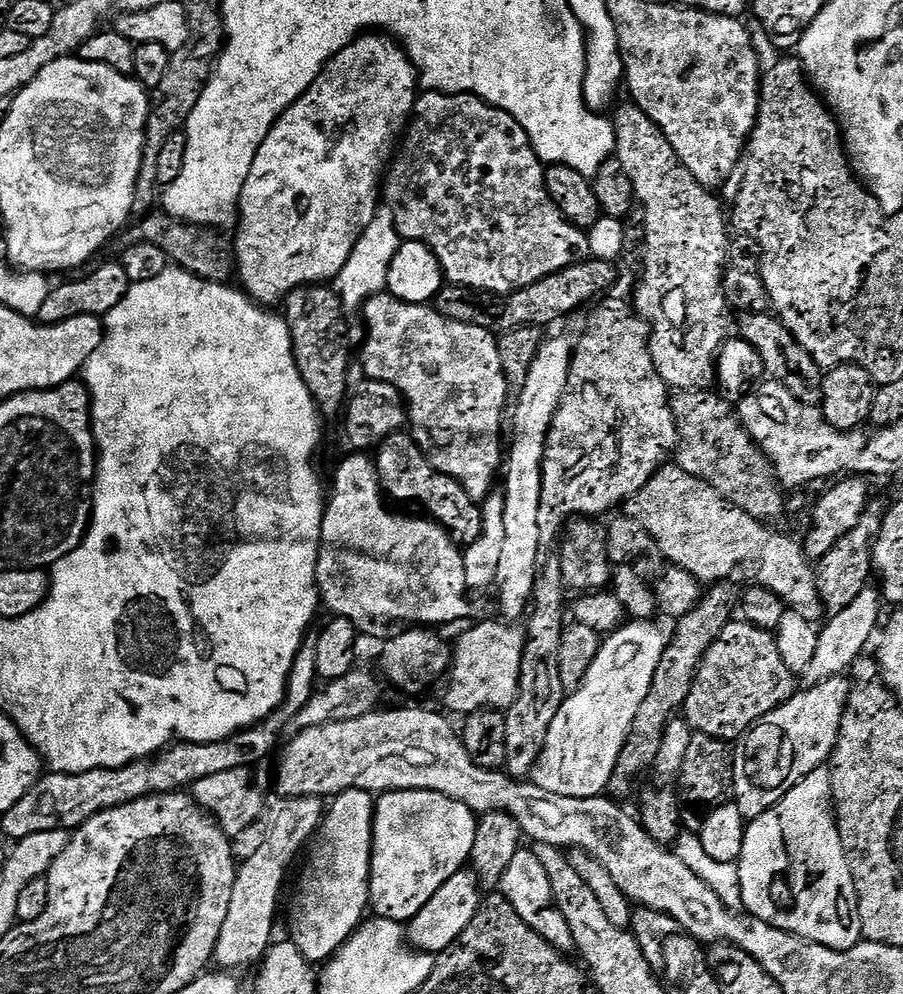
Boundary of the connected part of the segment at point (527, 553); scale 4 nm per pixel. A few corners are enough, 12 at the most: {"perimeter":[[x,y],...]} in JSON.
{"perimeter":[[568,336],[541,344],[503,469],[501,615],[525,615],[538,562],[548,431],[568,384]]}

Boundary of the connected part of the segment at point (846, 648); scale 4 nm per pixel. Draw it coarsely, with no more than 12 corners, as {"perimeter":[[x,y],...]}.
{"perimeter":[[864,588],[821,627],[807,690],[849,671],[879,627],[881,591]]}

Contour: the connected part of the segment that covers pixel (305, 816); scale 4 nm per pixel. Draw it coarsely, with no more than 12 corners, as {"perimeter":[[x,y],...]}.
{"perimeter":[[319,796],[276,798],[239,865],[215,963],[259,965],[284,875],[319,833]]}

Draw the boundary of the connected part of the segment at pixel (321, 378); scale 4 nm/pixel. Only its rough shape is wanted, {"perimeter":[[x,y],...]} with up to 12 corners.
{"perimeter":[[327,283],[282,301],[292,353],[325,413],[345,403],[348,320]]}

